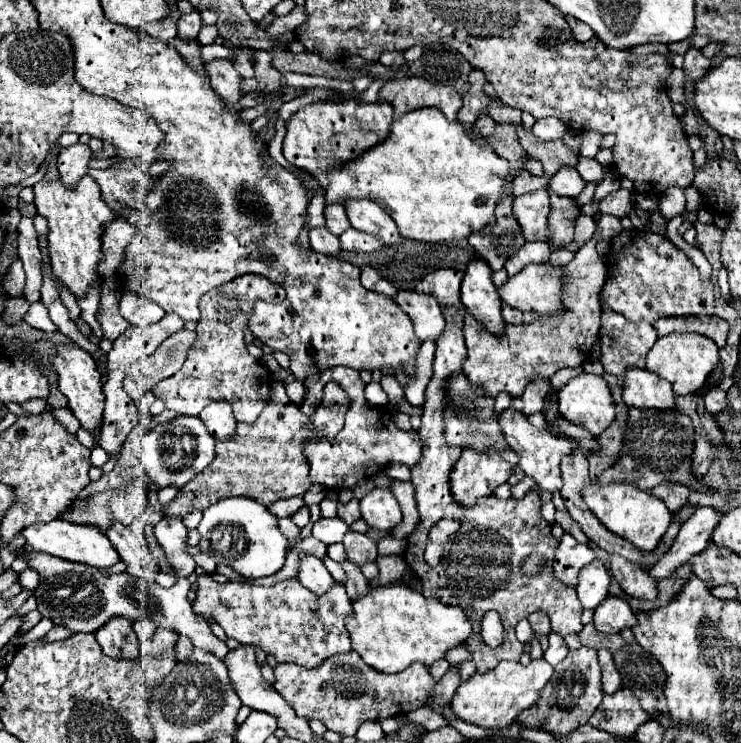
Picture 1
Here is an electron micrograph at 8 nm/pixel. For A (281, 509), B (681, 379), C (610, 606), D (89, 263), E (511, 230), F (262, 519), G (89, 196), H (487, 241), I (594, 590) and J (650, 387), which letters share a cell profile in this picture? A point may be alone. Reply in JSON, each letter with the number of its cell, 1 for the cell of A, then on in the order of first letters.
{"A":1,"B":2,"C":3,"D":4,"E":5,"F":6,"G":4,"H":5,"I":7,"J":8}

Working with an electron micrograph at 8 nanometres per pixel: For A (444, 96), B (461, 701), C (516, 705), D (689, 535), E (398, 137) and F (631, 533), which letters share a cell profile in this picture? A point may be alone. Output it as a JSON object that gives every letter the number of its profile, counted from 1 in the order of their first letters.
{"A":1,"B":2,"C":2,"D":3,"E":4,"F":5}

